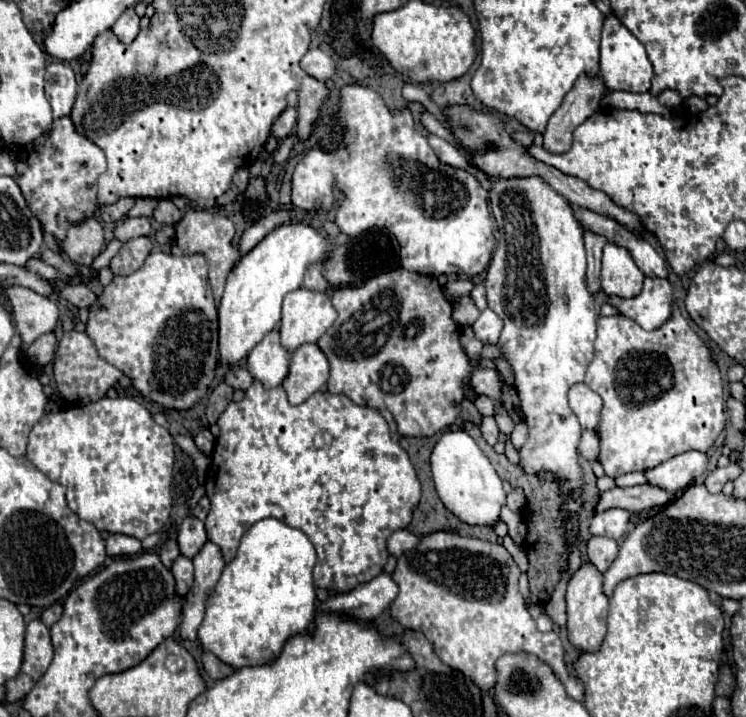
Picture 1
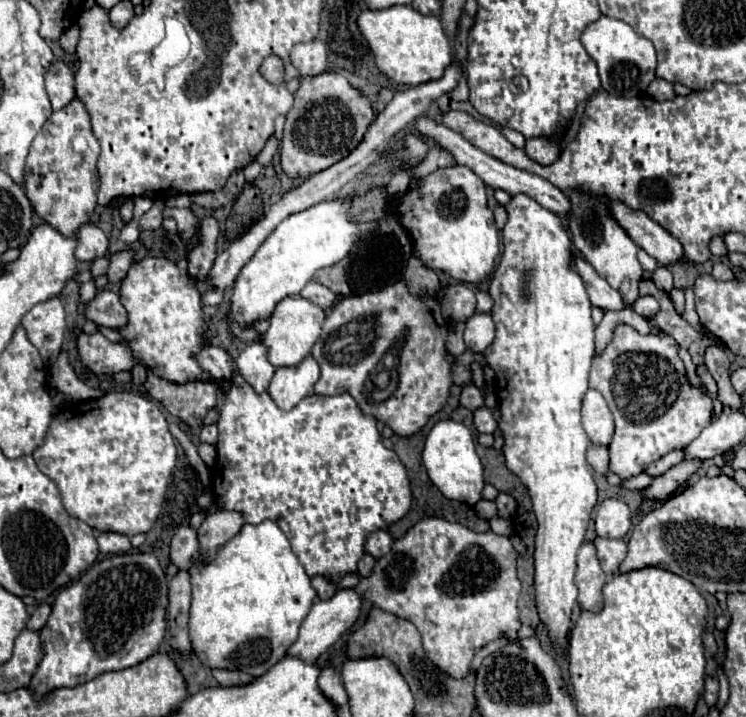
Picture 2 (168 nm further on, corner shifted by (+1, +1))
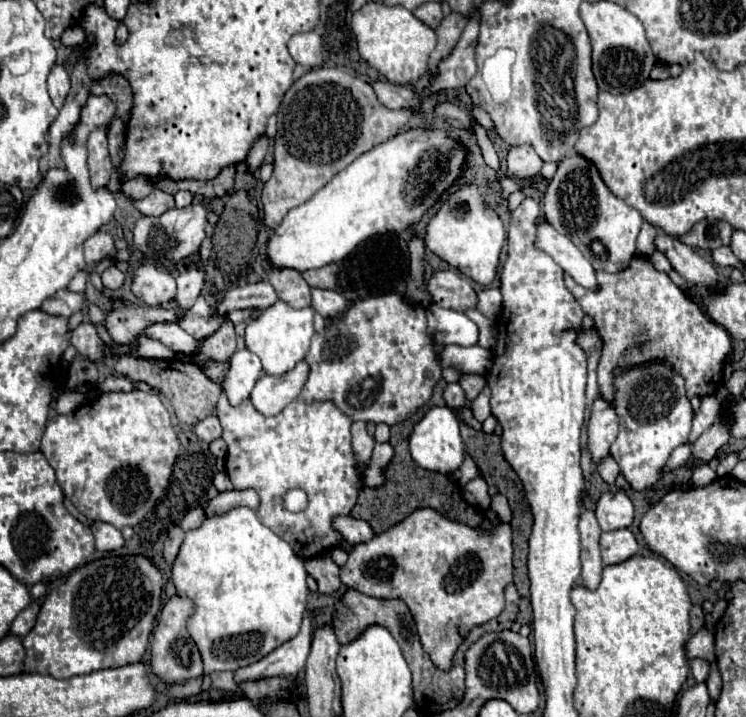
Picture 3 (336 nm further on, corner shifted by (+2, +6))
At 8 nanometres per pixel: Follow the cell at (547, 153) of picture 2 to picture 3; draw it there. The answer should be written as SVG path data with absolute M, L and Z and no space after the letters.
M519 145L513 147L507 155L507 171L515 175L517 179L529 179L541 173L543 161L537 157L535 149L531 145Z

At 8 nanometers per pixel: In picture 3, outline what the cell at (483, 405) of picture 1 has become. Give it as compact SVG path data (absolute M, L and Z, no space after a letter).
M449 383L445 393L443 393L445 401L447 401L447 407L451 409L457 409L457 407L463 407L467 405L467 397L465 397L465 391L461 389L459 383Z

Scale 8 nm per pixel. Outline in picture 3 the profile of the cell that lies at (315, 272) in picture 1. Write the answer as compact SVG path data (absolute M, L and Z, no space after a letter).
M313 287L311 297L313 297L311 305L323 317L335 317L335 315L339 315L339 313L343 313L347 309L347 299L337 291Z

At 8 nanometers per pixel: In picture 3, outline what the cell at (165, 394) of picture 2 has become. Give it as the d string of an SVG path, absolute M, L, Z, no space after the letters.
M119 357L115 369L133 379L133 381L145 381L151 387L159 389L173 405L175 415L179 421L195 425L197 421L205 419L211 409L215 407L219 395L221 395L221 385L211 381L195 363L183 363L179 359L161 359L161 361L151 361L151 359L135 359L135 357Z

